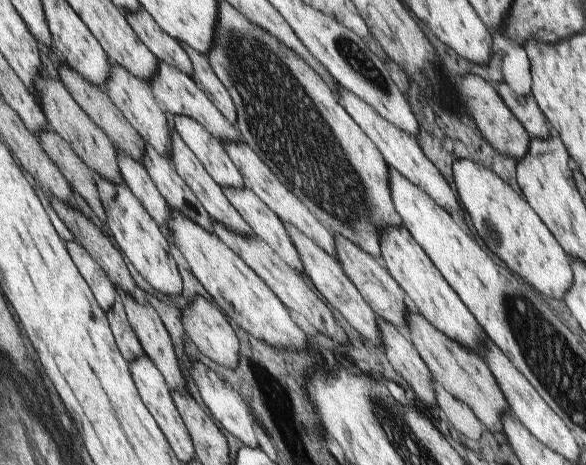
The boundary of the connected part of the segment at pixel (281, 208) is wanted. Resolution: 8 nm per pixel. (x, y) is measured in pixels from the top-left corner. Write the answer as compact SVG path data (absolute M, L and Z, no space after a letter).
M228 141L228 143L223 143L223 147L232 163L234 163L234 166L240 171L246 188L256 192L257 195L262 195L262 199L266 199L266 205L274 207L274 211L278 211L278 216L284 223L290 223L292 227L296 227L296 229L302 231L314 244L318 244L321 248L324 248L331 256L338 255L336 237L294 193L291 193L278 180L278 177L266 167L264 161L260 161L260 157L245 142Z

